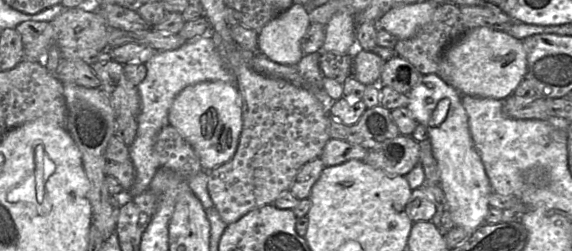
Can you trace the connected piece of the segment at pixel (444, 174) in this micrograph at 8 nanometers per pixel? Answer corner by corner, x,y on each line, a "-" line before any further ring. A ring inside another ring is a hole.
426,74
407,94
407,108
418,124
427,130
439,169
439,186
445,195
452,220
455,226
465,229
470,234
485,224
490,208
489,196
493,191
470,134
462,96
439,75

